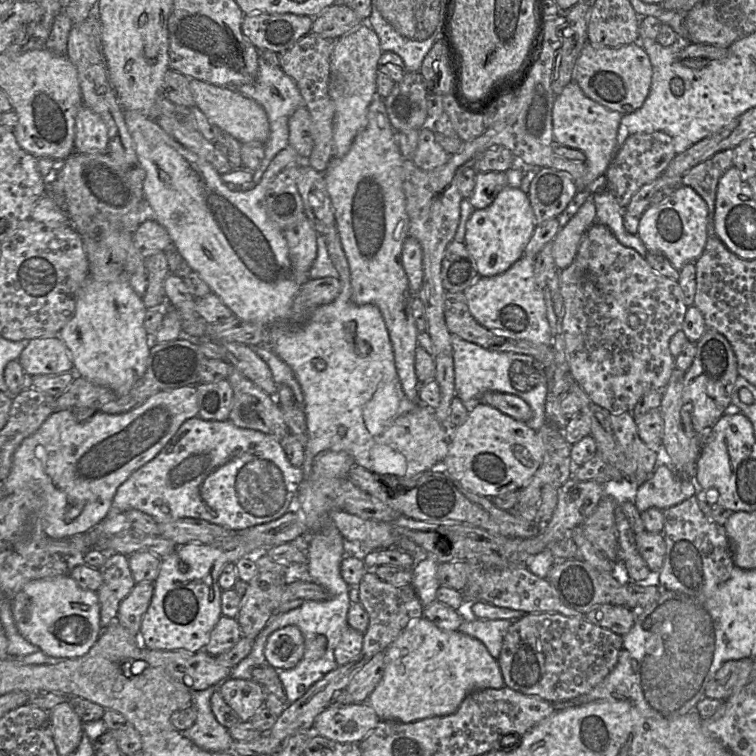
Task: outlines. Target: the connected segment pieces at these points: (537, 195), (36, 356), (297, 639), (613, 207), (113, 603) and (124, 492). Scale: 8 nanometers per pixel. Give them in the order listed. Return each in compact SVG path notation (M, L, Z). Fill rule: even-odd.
M541 167L530 183L528 192L536 225L557 218L577 191L578 187L567 171Z
M58 335L29 340L18 361L23 371L30 376L73 372L70 354Z
M288 625L269 635L264 656L267 663L276 670L295 667L304 654L304 637L298 627Z
M605 175L594 181L593 199L596 206L596 221L606 225L620 243L635 249L645 257L648 251L639 236L629 233L624 227L624 208L619 206L606 187Z
M107 553L105 563L99 568L102 584L98 589L102 629L117 619L120 603L132 591L136 582L132 576L128 556Z
M196 416L184 421L162 450L117 488L111 513L136 509L152 516L157 523L195 518L232 530L244 530L276 520L289 511L303 479L302 468L289 462L274 436L240 428L229 420L204 420Z

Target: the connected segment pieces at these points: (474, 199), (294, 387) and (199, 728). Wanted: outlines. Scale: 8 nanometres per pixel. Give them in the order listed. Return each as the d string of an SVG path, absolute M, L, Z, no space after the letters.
M506 171L477 172L473 193L467 199L475 209L482 209L509 185L509 176Z
M256 345L250 347L268 365L276 384L288 386L292 390L296 404L302 406L303 393L292 369L269 346Z
M211 686L203 691L193 692L192 706L197 711L193 726L180 731L199 748L210 752L229 751L233 743L228 730L215 718L211 709L211 697L218 686Z

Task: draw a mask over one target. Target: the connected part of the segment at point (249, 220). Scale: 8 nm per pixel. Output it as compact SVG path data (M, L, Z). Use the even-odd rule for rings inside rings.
M134 110L123 113L137 159L145 171L143 192L149 204L148 215L166 229L181 257L237 318L262 325L286 318L302 284L291 264L283 231L267 215L264 196L268 184L280 171L301 161L296 151L289 145L279 151L254 188L232 190L210 163L174 140L146 114Z

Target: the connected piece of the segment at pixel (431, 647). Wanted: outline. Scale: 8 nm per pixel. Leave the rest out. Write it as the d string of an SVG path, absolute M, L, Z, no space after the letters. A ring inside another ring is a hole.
M424 616L411 622L384 653L383 676L366 701L380 720L409 723L434 716L448 716L457 711L471 692L505 686L497 660L480 640L460 630L442 630Z

